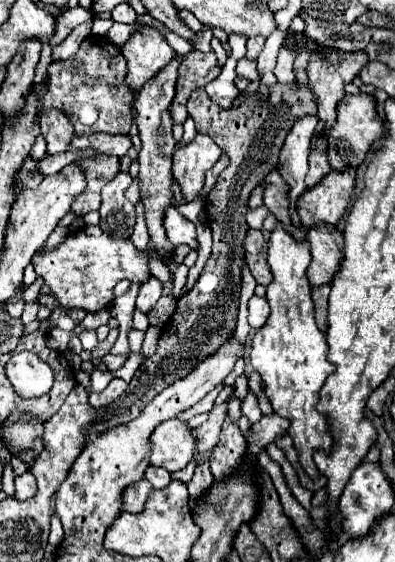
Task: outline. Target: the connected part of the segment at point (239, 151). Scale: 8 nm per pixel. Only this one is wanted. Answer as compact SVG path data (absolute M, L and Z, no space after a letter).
M273 85L269 103L259 105L257 93L255 93L247 97L237 109L223 109L217 103L213 103L211 97L203 89L197 89L189 97L187 111L189 111L189 117L193 117L197 131L209 135L223 149L223 153L231 159L229 167L219 175L215 189L207 195L207 201L205 201L209 227L213 231L213 251L211 251L209 261L205 263L205 269L195 281L193 289L179 299L175 313L163 327L157 353L149 357L135 371L133 379L129 381L129 389L117 401L97 411L97 421L87 429L89 435L103 433L115 425L127 423L135 419L137 415L141 415L145 405L155 395L159 395L165 387L169 387L177 379L183 379L185 375L189 375L189 371L193 371L193 365L201 363L205 355L213 355L217 347L223 347L229 341L229 337L235 331L237 313L239 313L241 271L245 265L243 241L247 235L245 211L249 209L247 199L251 191L259 183L263 183L265 175L277 165L279 151L293 123L301 115L317 113L317 105L309 87L299 89L297 85Z

